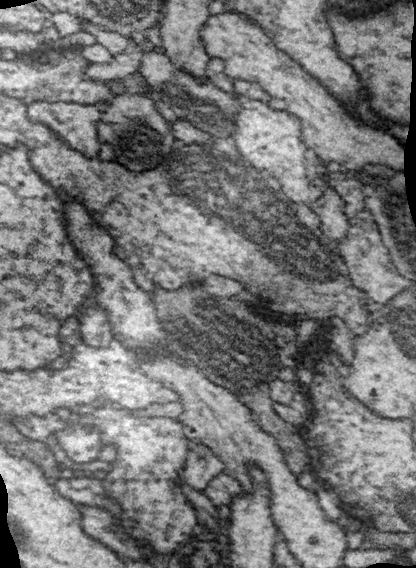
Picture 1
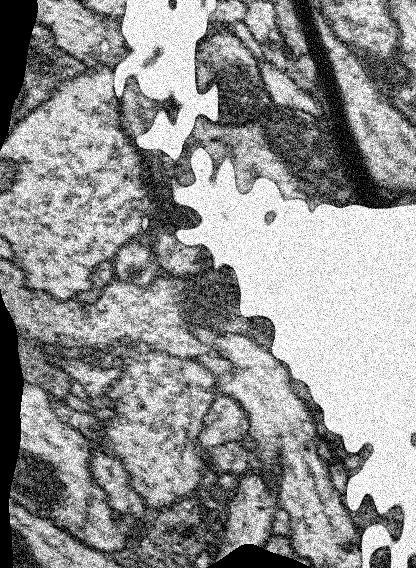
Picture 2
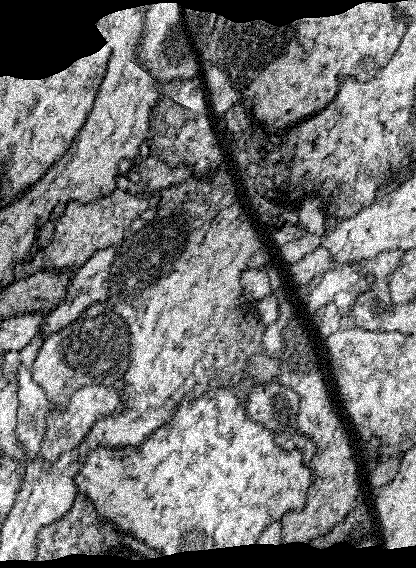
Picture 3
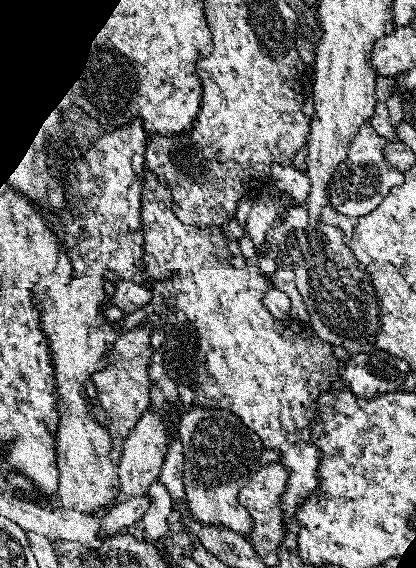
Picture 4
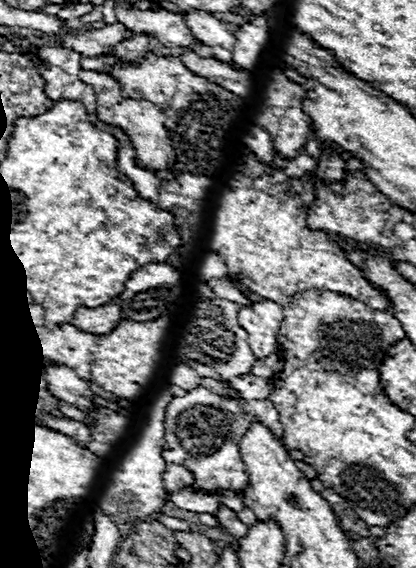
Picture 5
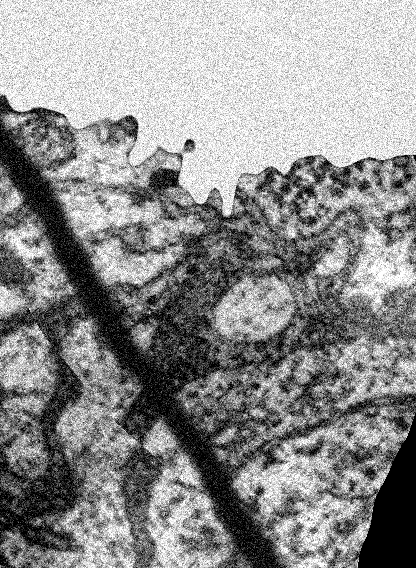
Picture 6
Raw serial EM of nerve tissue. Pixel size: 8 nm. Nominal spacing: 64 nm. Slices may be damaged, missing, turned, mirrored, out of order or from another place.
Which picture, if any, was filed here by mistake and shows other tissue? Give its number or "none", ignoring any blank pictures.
6

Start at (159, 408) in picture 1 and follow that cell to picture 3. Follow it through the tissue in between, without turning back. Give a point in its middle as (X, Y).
(332, 321)

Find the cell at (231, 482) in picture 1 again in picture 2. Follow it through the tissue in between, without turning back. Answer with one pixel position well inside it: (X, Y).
(228, 459)

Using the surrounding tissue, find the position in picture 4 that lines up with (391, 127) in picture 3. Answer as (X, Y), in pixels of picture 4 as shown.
(264, 65)

